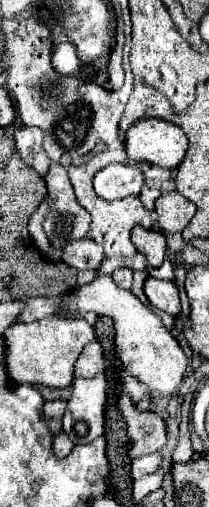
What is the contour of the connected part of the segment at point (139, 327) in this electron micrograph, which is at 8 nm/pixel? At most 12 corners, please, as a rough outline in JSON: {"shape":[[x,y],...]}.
{"shape":[[95,275],[61,301],[107,315],[116,352],[151,397],[169,397],[187,357],[131,291]]}

